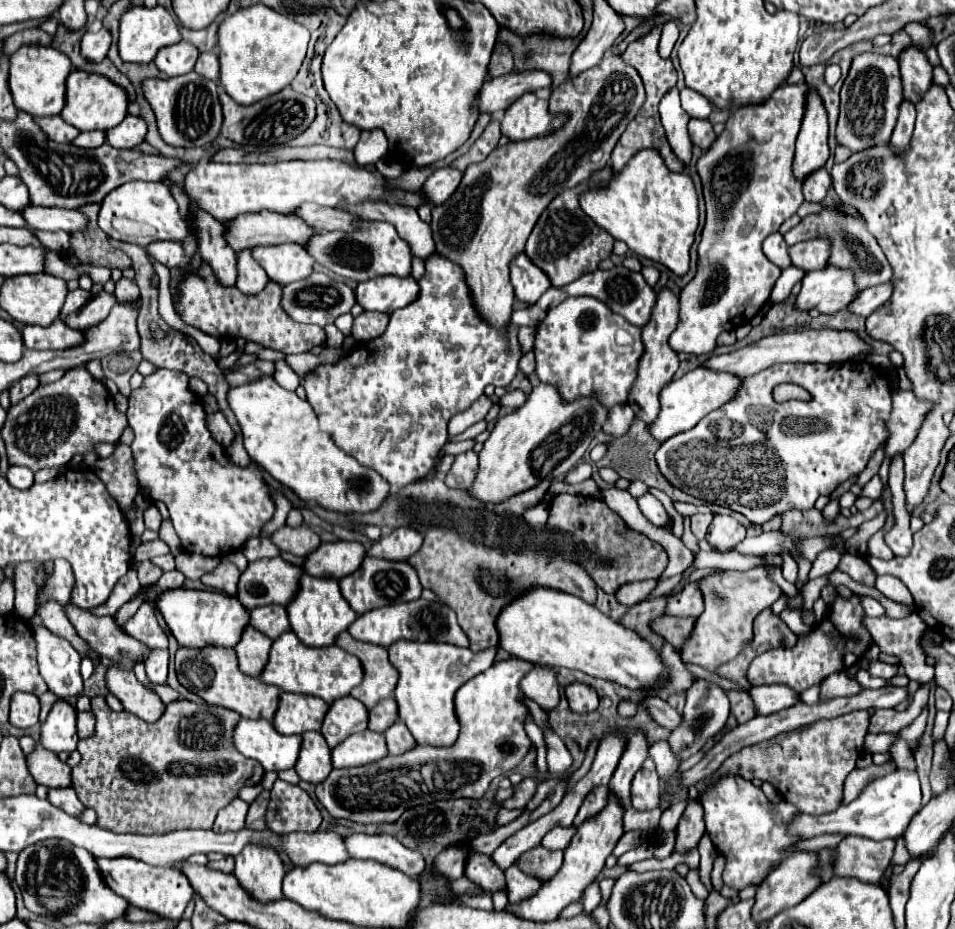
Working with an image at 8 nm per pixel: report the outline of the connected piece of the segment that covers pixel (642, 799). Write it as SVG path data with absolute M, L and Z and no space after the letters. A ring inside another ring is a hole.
M647 758L631 782L631 804L635 810L653 810L659 806L661 780L655 772L653 758Z

